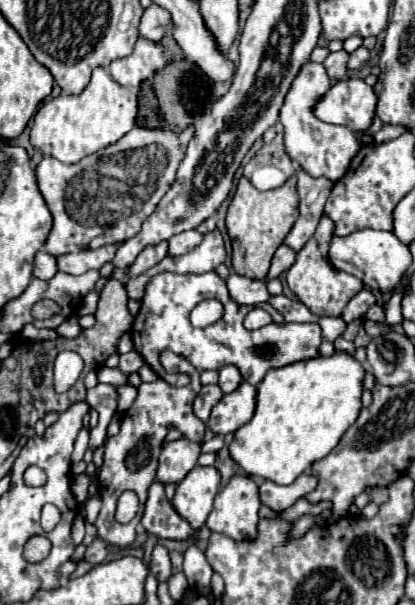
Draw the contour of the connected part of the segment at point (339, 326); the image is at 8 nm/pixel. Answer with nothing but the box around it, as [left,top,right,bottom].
[318,317,346,341]

